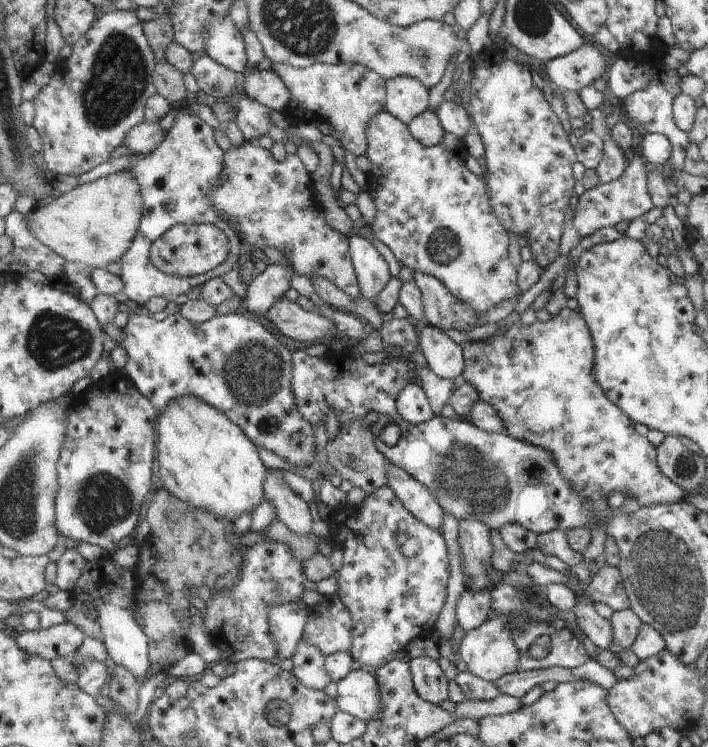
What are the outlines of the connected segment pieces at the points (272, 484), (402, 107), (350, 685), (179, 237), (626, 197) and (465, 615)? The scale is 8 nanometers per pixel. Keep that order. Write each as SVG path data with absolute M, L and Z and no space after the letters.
M268 469L268 474L265 475L264 480L265 498L275 508L276 516L282 523L285 523L298 535L309 535L313 530L313 516L309 510L309 503L290 488L282 472L283 470Z
M400 76L386 83L386 109L405 124L429 110L429 89L420 80Z
M363 669L351 671L337 682L336 701L341 711L369 722L380 714L382 696L375 674Z
M181 223L171 227L152 244L149 256L150 261L168 275L200 277L223 264L227 260L229 249L229 239L217 225Z
M632 156L620 177L617 177L614 181L599 183L578 196L578 203L573 209L575 215L572 224L579 236L582 238L588 234L593 234L599 228L613 226L621 220L630 222L651 210L654 206L646 189L646 172L649 169L650 167L640 156Z
M465 589L455 604L457 625L468 631L478 627L492 607L489 604L490 592L473 593Z

